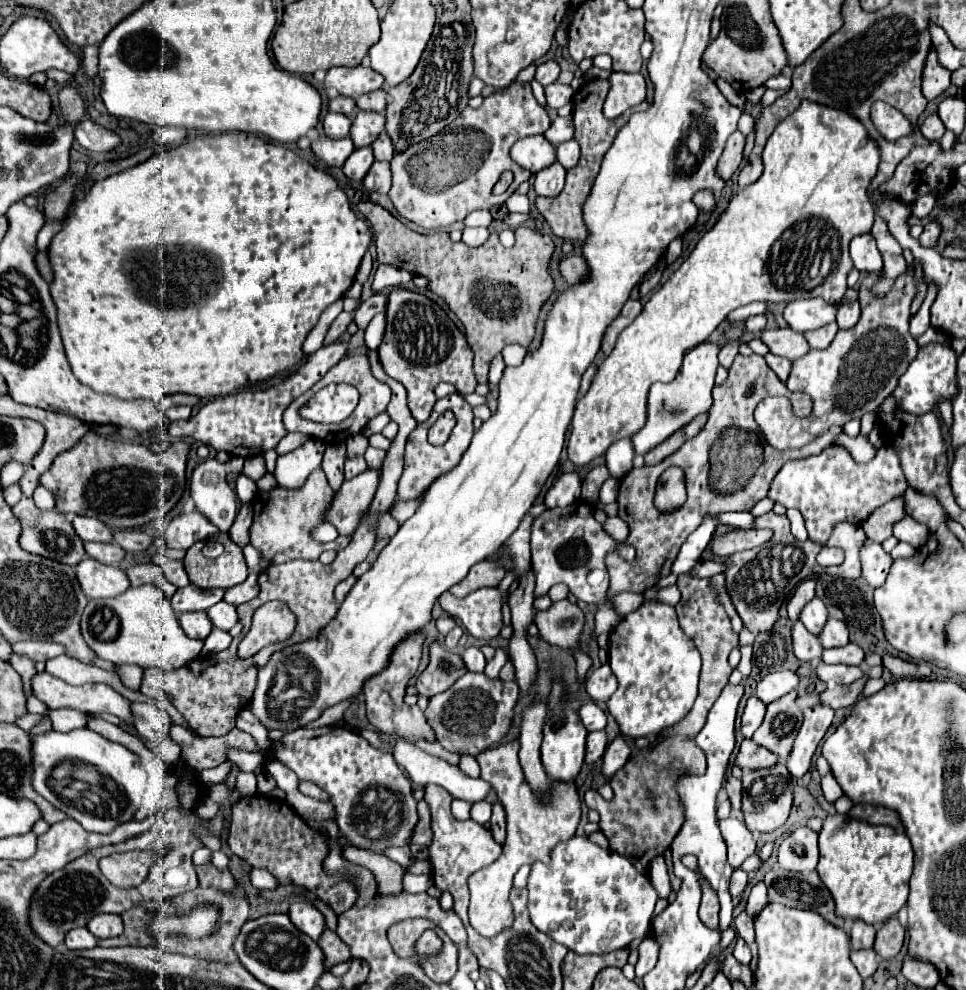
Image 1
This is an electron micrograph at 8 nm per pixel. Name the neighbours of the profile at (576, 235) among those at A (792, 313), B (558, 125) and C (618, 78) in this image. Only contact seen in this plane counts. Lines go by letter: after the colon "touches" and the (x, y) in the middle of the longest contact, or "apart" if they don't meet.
A: apart
B: touches (573, 126)
C: touches (605, 100)

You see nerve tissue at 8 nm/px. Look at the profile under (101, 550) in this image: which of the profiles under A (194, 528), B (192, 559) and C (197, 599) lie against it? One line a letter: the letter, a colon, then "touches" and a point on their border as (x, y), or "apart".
A: apart
B: apart
C: apart

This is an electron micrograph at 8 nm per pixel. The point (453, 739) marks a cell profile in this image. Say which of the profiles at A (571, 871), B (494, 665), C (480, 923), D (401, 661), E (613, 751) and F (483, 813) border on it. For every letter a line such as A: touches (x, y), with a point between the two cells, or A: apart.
A: apart
B: touches (489, 677)
C: touches (483, 750)
D: touches (429, 724)
E: apart
F: apart

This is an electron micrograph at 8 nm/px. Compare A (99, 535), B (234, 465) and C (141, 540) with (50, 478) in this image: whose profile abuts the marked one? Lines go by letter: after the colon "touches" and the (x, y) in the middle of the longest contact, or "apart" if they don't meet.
A: touches (93, 517)
B: touches (187, 483)
C: touches (128, 528)

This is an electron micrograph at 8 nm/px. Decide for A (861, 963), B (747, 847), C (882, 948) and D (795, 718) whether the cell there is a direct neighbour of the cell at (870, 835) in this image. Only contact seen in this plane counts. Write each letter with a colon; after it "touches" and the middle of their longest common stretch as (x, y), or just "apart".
A: touches (862, 950)
B: apart
C: touches (878, 928)
D: apart

